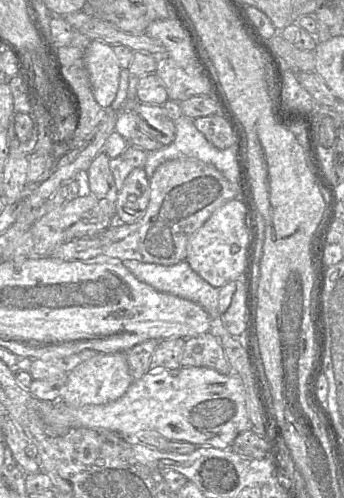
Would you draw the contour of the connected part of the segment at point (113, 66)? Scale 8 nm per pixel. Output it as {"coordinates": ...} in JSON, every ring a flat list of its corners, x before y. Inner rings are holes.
{"coordinates":[[93,39,85,52,84,64,95,100,101,107,109,108,116,97,122,70,112,46]]}

